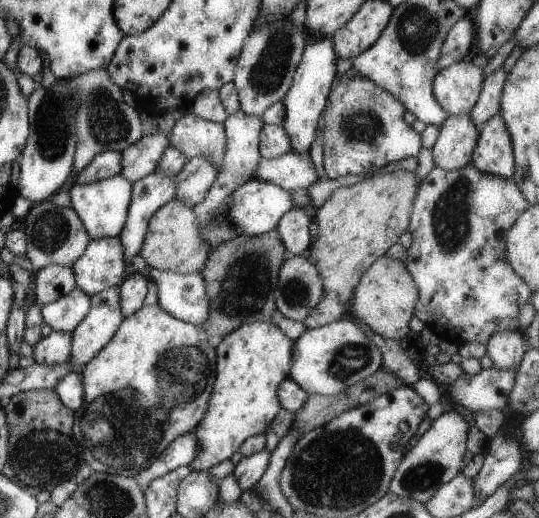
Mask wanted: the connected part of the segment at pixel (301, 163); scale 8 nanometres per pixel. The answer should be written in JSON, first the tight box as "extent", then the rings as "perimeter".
{"extent":[251,152,319,191],"perimeter":[[[290,152],[277,158],[261,158],[257,170],[251,176],[251,180],[271,182],[281,186],[283,190],[290,191],[297,188],[307,189],[319,179],[309,152]]]}

